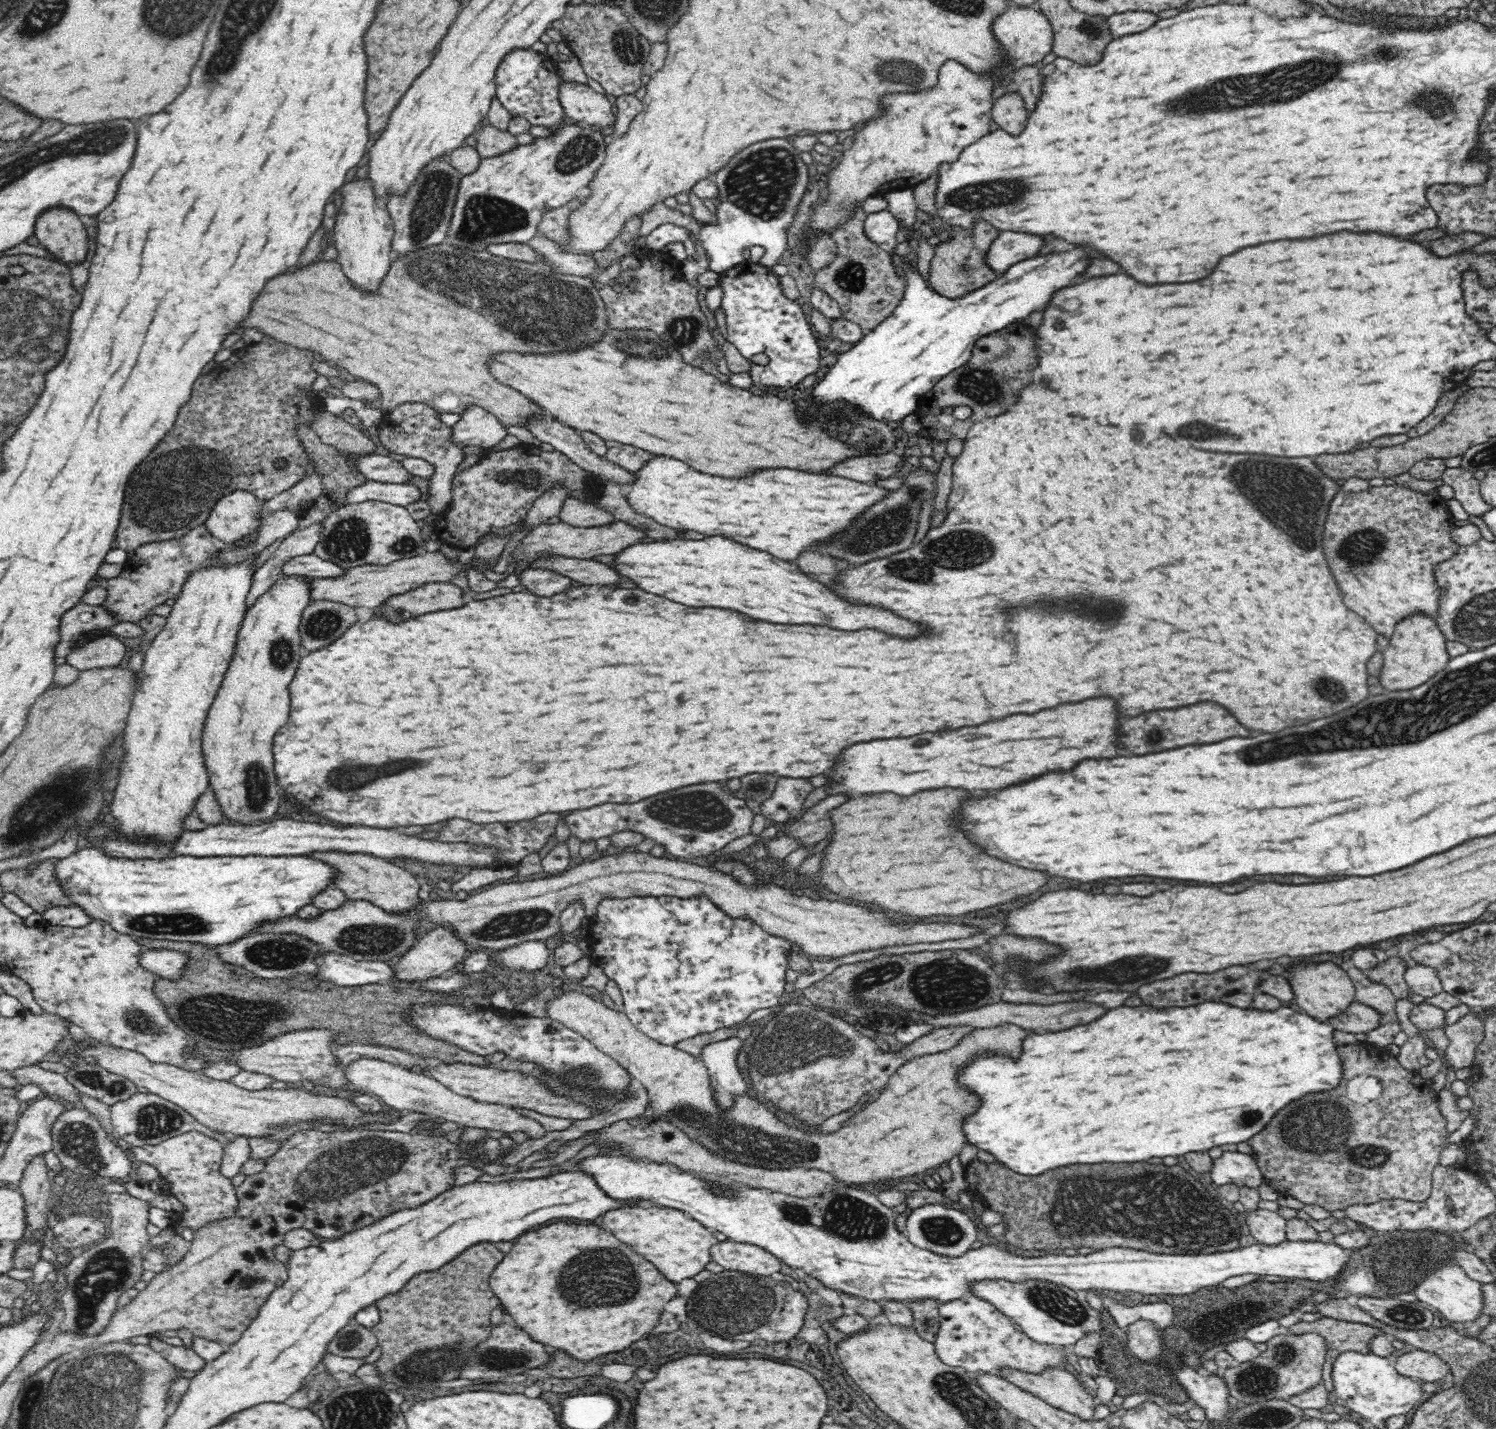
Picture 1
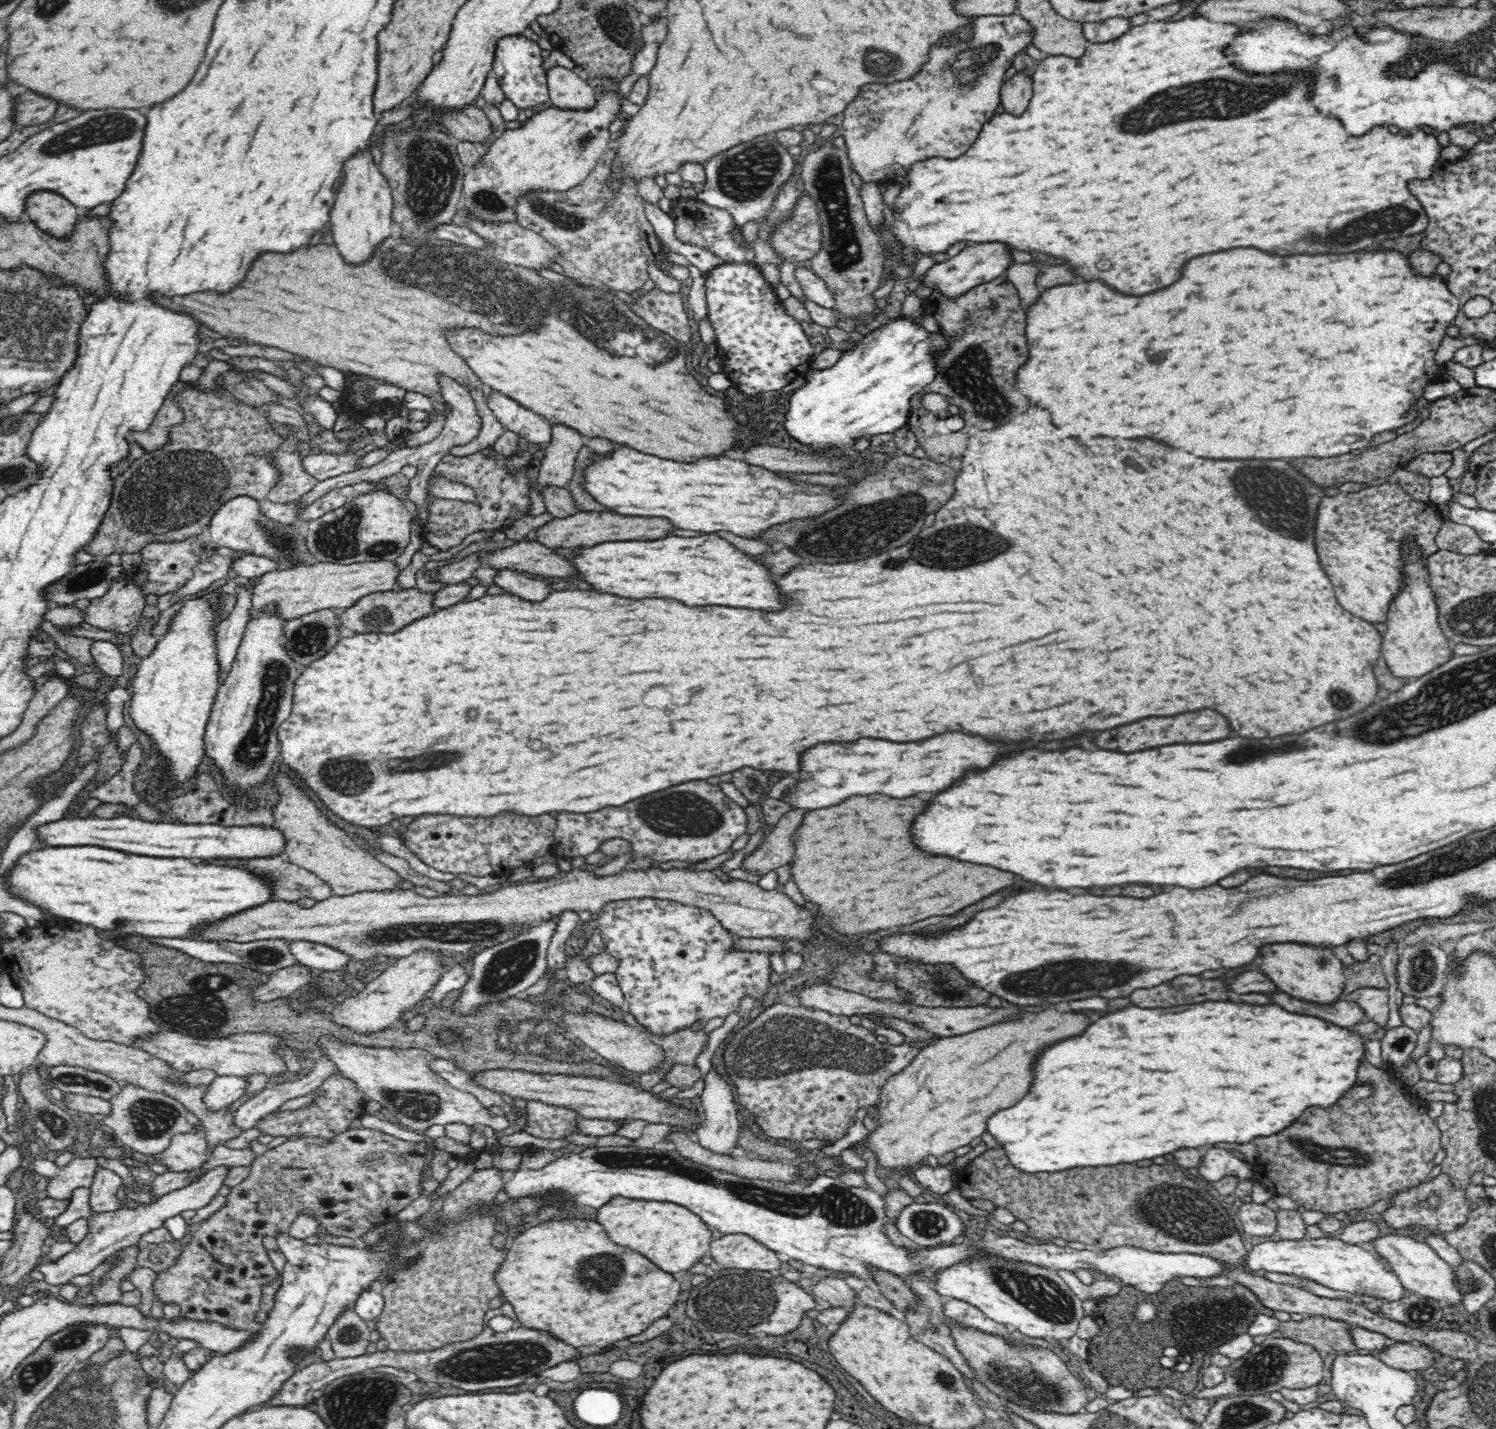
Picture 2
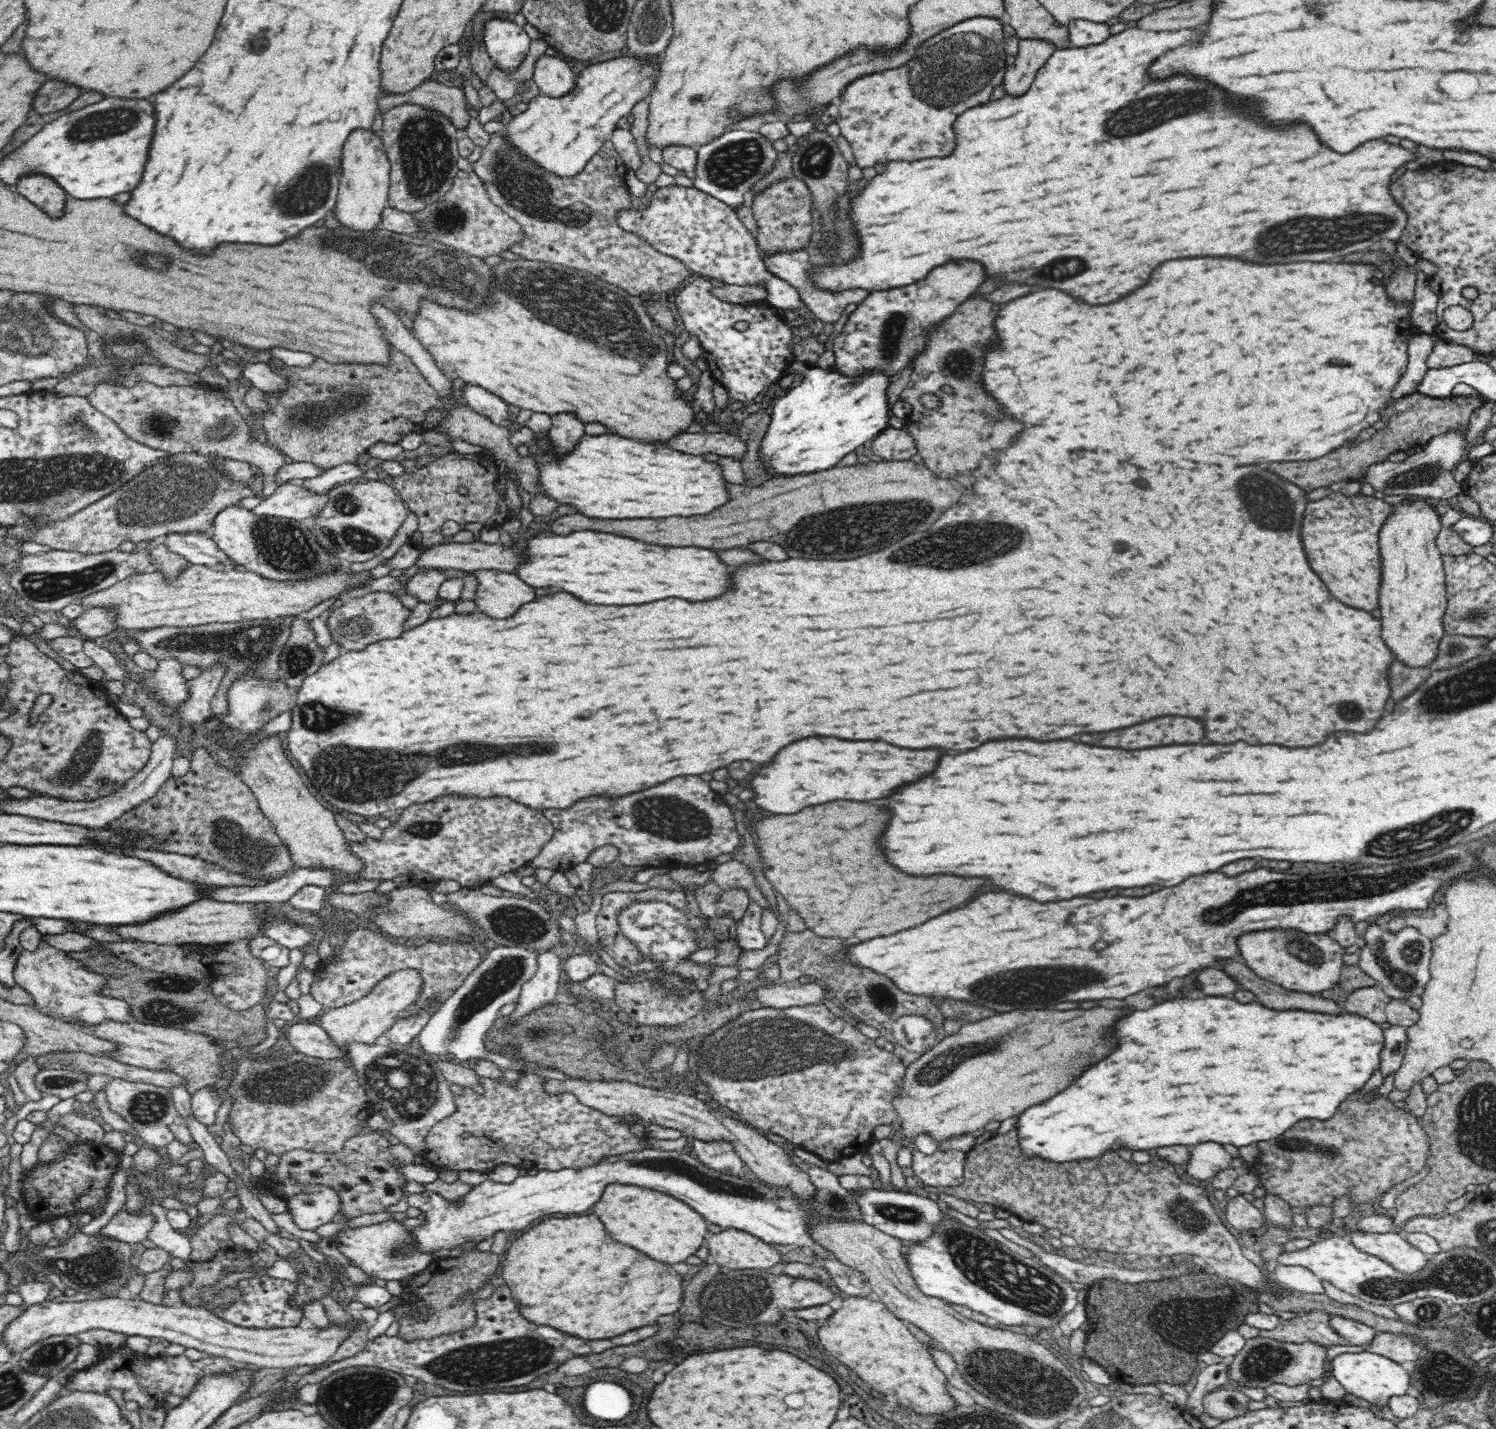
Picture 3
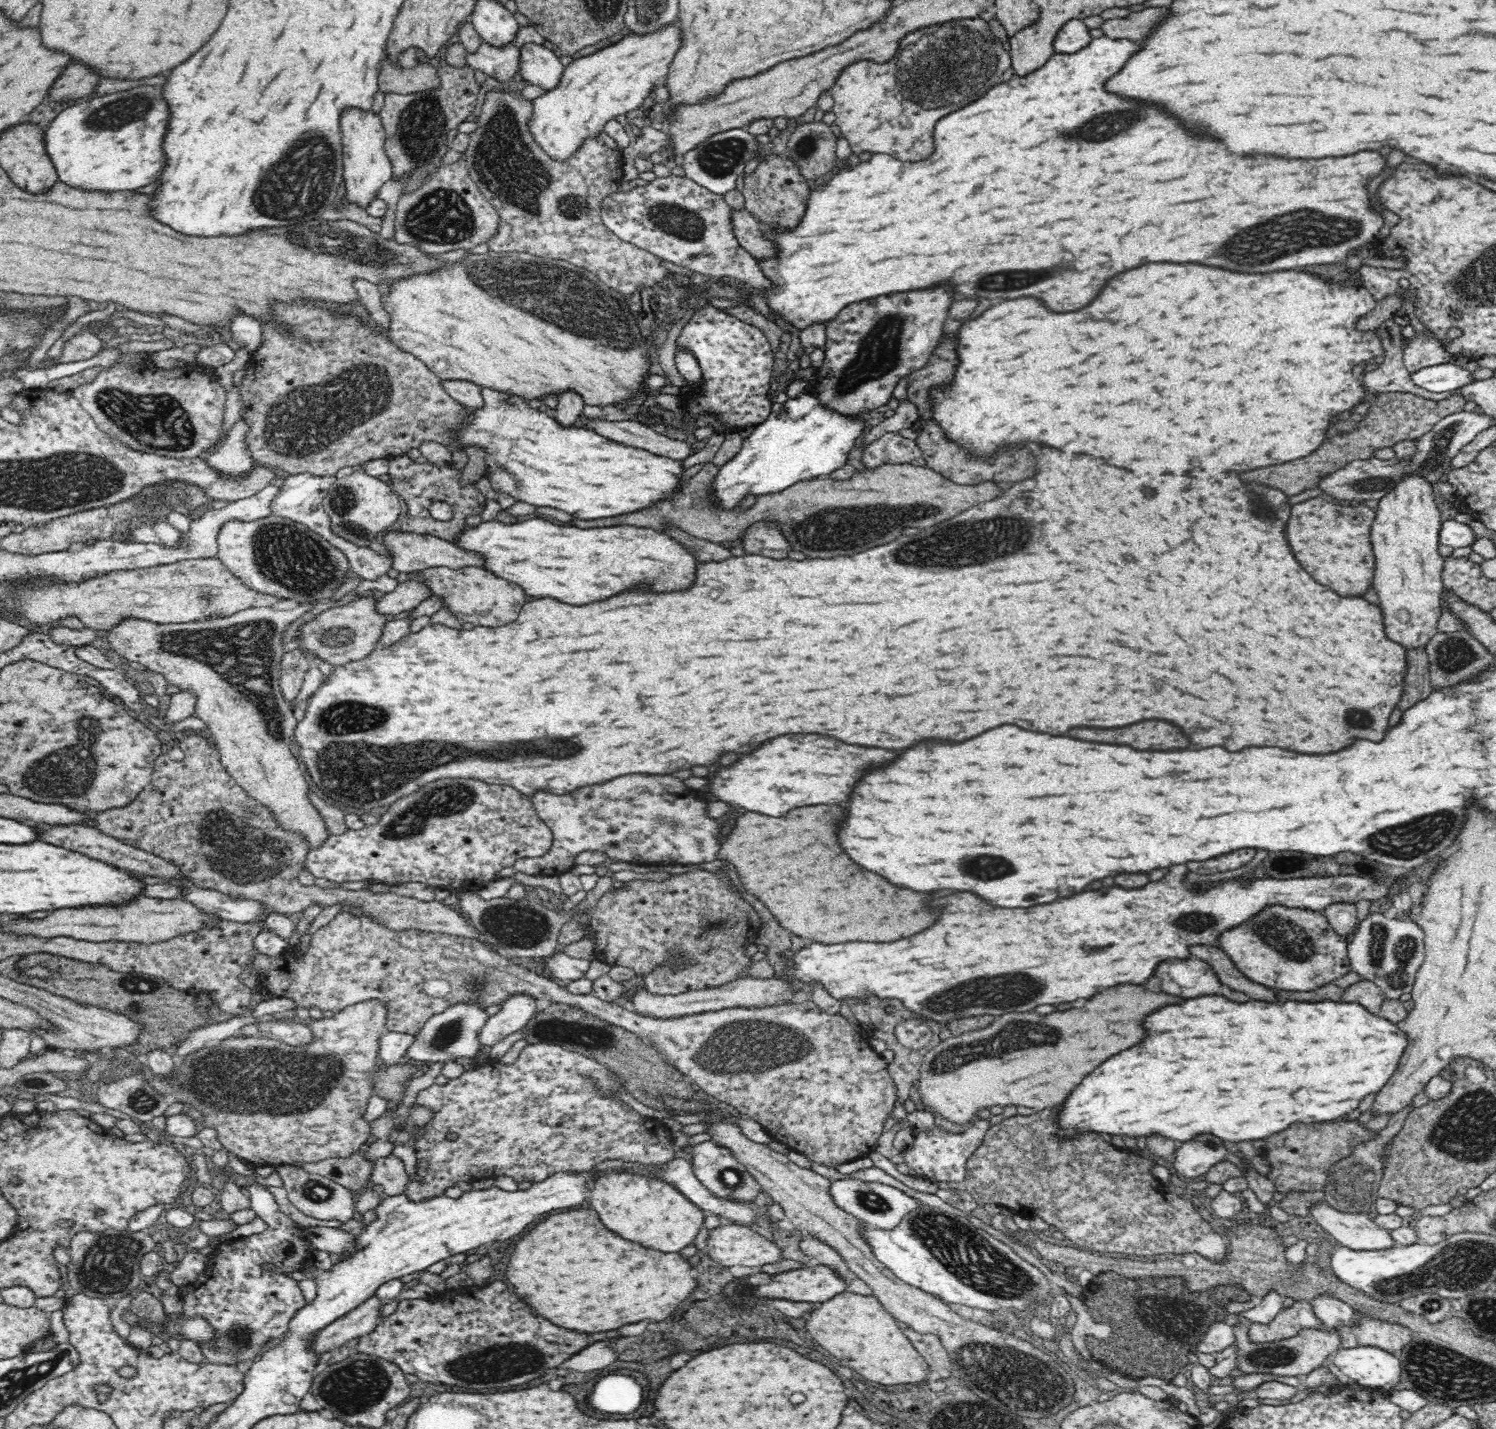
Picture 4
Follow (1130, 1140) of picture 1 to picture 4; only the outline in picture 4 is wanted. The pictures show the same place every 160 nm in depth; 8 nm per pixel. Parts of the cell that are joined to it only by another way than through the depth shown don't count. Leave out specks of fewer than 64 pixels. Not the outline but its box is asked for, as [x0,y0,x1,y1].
[1060,996,1408,1143]

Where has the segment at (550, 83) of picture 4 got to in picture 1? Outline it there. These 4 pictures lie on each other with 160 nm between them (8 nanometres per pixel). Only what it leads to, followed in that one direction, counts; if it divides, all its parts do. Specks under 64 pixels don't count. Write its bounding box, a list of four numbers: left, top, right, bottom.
[558,80,614,129]

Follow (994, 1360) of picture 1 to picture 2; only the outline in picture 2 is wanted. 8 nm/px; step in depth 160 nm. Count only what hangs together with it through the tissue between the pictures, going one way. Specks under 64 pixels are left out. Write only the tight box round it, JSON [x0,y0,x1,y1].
[943,1299,1010,1342]

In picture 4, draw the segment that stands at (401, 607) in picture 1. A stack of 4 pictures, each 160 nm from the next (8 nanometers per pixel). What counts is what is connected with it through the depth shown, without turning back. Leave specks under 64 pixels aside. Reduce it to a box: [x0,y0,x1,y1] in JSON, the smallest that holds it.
[292,598,387,667]

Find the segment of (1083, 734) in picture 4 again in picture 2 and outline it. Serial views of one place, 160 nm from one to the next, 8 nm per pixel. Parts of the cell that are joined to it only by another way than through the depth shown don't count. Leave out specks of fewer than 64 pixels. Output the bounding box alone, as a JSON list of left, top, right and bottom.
[1092,710,1230,752]

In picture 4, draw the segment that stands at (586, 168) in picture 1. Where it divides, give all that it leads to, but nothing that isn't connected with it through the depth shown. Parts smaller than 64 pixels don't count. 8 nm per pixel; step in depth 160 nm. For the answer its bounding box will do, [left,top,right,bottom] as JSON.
[528,22,682,158]

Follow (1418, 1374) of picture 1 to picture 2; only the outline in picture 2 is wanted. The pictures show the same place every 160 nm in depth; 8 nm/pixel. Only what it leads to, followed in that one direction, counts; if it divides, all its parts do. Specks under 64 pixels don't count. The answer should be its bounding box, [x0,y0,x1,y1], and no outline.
[1374,1341,1438,1373]

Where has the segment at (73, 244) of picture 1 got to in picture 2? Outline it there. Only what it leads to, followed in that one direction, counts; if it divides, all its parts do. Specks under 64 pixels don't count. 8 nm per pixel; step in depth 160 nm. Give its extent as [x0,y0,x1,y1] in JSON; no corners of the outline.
[26,190,76,238]

